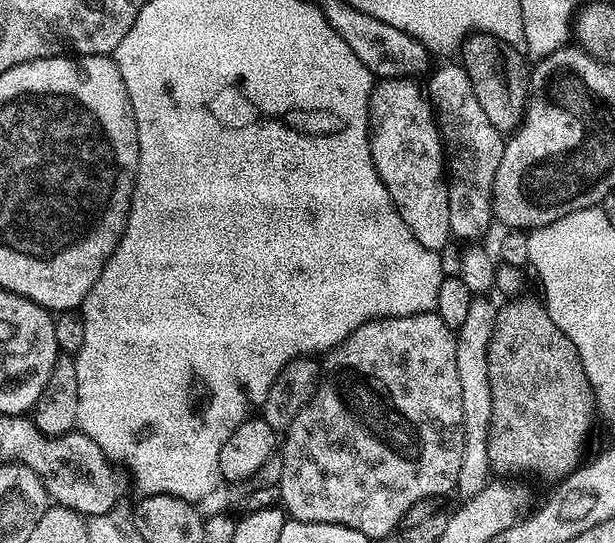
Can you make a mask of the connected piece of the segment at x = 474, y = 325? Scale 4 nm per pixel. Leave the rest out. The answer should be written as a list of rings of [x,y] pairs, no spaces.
[[[476,297],[472,301],[468,315],[465,316],[465,324],[461,324],[455,340],[457,376],[461,380],[461,412],[463,413],[463,455],[461,456],[461,472],[457,472],[455,490],[463,493],[463,496],[481,492],[489,481],[487,473],[492,473],[493,470],[487,455],[491,398],[486,354],[490,338],[493,336],[497,314],[496,303],[491,303],[487,298]]]

